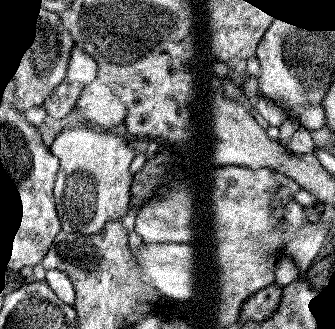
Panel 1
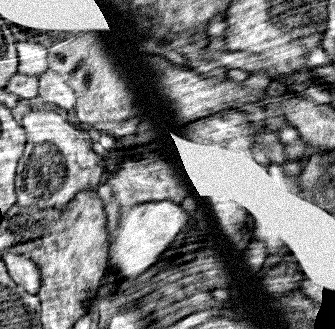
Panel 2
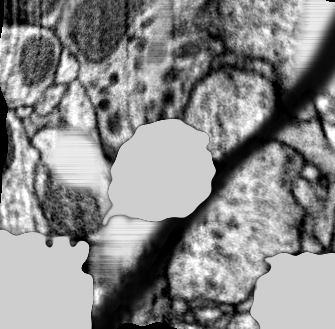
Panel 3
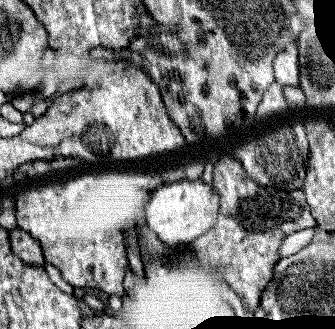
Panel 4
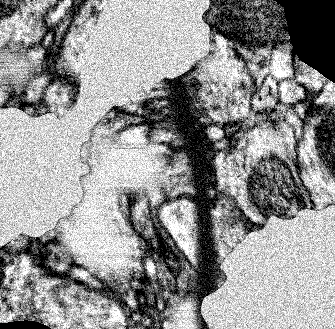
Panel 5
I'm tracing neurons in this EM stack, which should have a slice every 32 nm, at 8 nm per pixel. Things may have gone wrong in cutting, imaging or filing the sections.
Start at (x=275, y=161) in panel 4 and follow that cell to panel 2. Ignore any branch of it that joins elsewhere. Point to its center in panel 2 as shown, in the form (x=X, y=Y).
(x=59, y=162)

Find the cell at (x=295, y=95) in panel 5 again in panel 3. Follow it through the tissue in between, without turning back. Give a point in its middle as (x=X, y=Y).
(x=45, y=106)

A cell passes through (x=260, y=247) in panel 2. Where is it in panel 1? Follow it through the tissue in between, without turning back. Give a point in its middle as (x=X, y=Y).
(x=286, y=274)

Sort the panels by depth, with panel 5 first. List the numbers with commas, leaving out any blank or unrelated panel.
5, 2, 1, 3, 4

